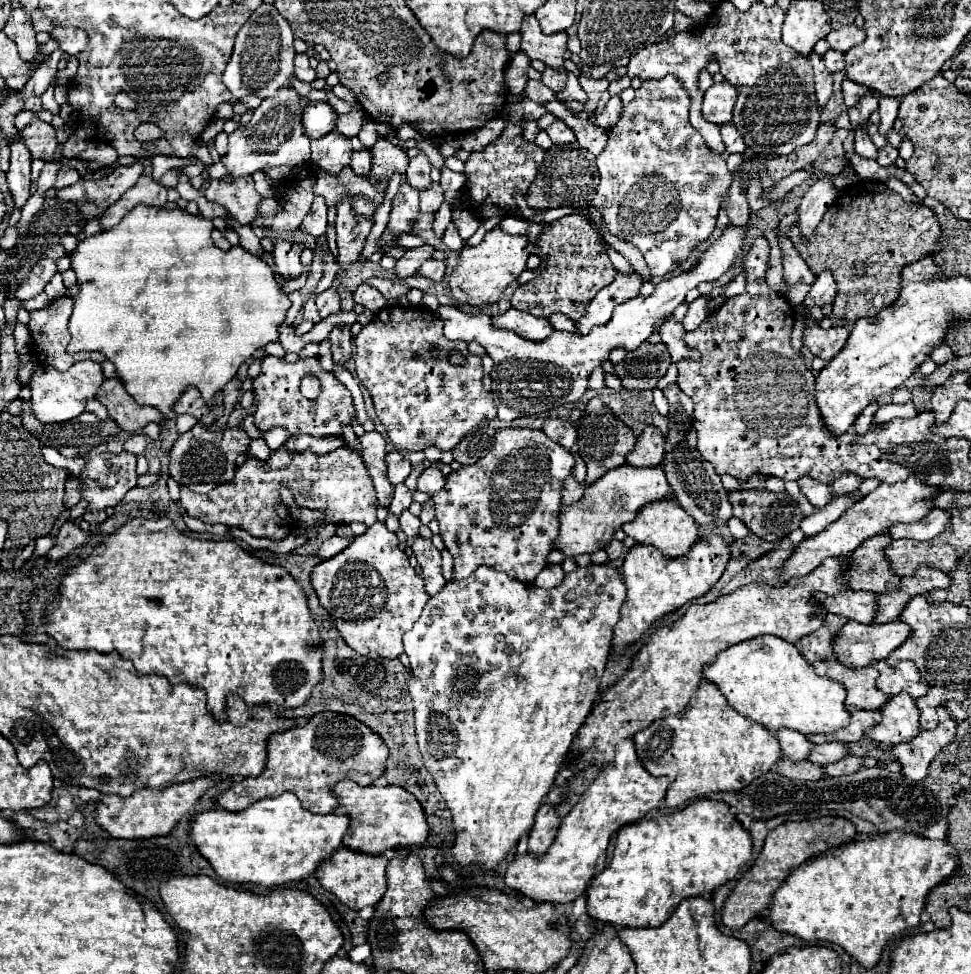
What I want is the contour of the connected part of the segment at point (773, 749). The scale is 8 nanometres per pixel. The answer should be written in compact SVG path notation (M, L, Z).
M712 682L700 684L686 710L652 722L634 736L634 742L638 758L650 774L662 764L662 768L674 768L676 778L666 794L666 806L670 808L680 808L710 792L742 790L782 758L778 738L762 724L738 714Z

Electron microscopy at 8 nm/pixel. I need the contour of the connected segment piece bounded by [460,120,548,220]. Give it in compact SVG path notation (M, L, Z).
M520 120L512 126L506 126L504 132L492 142L488 144L484 150L480 152L470 152L470 158L464 162L464 176L466 182L462 186L462 194L466 198L462 200L462 206L478 220L488 220L492 216L520 216L520 208L516 206L514 194L522 194L526 196L530 186L536 182L538 176L538 166L544 162L546 152L544 148L540 148L536 142L526 142L522 136L522 128L524 128L526 120Z

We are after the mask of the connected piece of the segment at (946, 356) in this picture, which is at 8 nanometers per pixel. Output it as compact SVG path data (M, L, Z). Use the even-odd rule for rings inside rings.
M942 344L938 348L935 348L932 351L931 358L937 365L942 365L947 361L953 359L955 356L951 350L951 348L946 345Z

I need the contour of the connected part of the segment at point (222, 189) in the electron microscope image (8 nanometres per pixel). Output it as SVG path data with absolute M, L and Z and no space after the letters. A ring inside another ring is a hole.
M224 176L210 180L204 196L222 204L240 224L252 224L258 218L258 204L262 196L254 190L252 176Z

